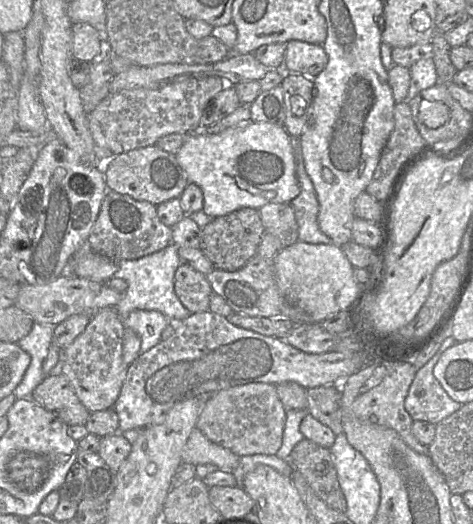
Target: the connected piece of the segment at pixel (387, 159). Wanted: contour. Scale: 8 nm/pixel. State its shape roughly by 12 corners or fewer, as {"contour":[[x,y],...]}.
{"contour":[[406,101],[365,189],[385,197],[405,165],[429,146]]}

